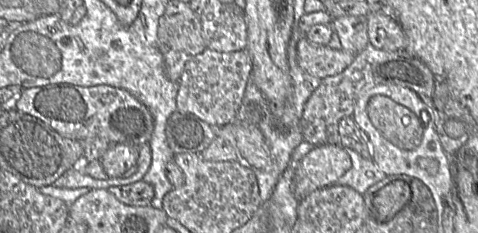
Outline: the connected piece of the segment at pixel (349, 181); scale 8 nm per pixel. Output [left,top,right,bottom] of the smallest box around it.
[335,149,387,194]

